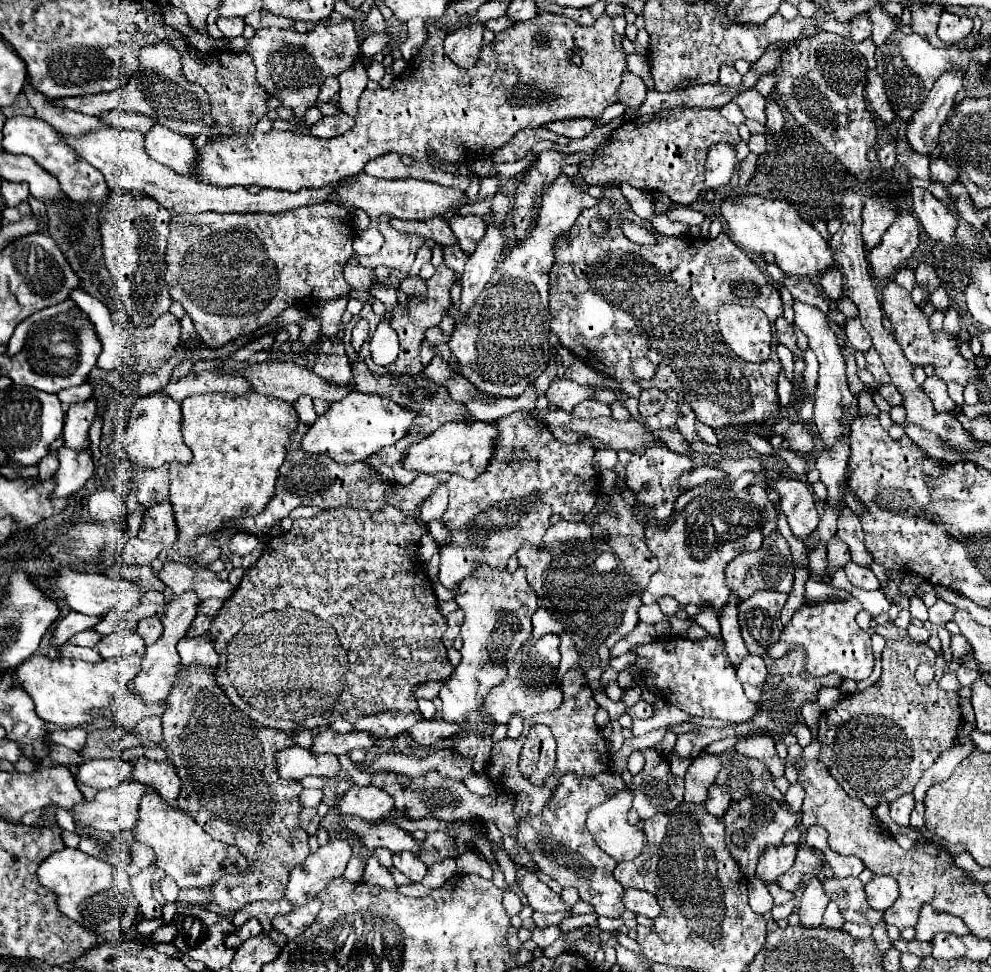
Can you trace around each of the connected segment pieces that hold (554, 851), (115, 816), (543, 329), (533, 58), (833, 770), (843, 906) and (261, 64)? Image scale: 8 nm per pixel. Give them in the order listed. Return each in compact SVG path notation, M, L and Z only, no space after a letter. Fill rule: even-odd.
M602 772L598 776L564 774L544 810L538 816L524 816L518 820L516 840L528 850L536 868L554 878L562 888L576 888L584 902L590 902L598 916L618 918L626 910L622 904L624 888L614 880L612 870L616 862L608 854L600 854L598 844L586 828L586 810L604 802L612 794L626 790L626 784L616 772Z
M124 780L116 788L98 790L92 800L76 804L70 814L78 822L76 828L94 828L100 832L122 832L132 830L136 824L136 812L140 796L144 796L148 788L134 780Z
M558 176L544 190L540 216L532 234L500 260L486 290L476 298L462 322L456 324L448 338L448 348L458 360L458 374L472 382L480 392L514 398L546 370L550 360L548 272L556 258L556 240L572 228L582 210L596 204L598 200L586 194L568 176Z
M538 12L536 18L532 20L526 20L526 22L518 22L514 26L510 26L508 30L500 32L494 42L488 46L488 48L482 48L476 64L472 68L458 68L452 60L448 60L448 56L444 56L444 48L442 48L442 38L446 32L438 30L436 24L438 20L432 20L428 22L428 40L424 42L422 50L408 62L408 66L404 68L400 80L396 76L396 80L392 82L390 88L378 88L378 90L364 90L360 100L358 100L358 118L356 118L356 124L352 130L348 130L344 136L338 136L338 138L332 138L332 140L320 140L320 138L314 138L314 136L304 136L304 134L292 134L292 132L282 132L282 130L272 130L268 134L262 134L258 130L254 132L248 132L248 134L232 134L232 136L220 136L216 140L208 140L208 144L204 148L198 150L198 160L196 160L196 166L192 170L192 176L200 182L206 182L206 184L214 184L214 186L220 186L220 188L228 188L228 186L260 186L260 188L284 188L284 190L296 190L296 188L318 188L320 184L332 184L336 180L342 180L344 176L356 176L362 172L364 164L368 160L372 160L374 156L380 156L384 152L396 152L396 154L408 154L412 156L414 160L422 160L422 162L430 162L430 154L428 152L434 152L438 160L448 160L448 162L462 162L462 164L468 164L476 158L486 158L490 156L496 148L502 148L518 130L522 128L540 128L548 122L554 122L554 120L566 120L566 118L598 118L602 114L602 110L614 102L618 102L618 88L622 84L622 76L628 72L628 66L626 66L626 54L622 50L622 36L614 32L614 24L612 24L612 18L610 16L600 16L592 26L582 26L562 14L550 14L550 12ZM544 34L548 38L546 46L538 44L536 38Z
M892 622L876 626L876 632L888 638L882 652L882 676L880 688L872 686L858 694L844 696L832 710L824 712L818 722L818 742L820 742L820 762L828 768L832 778L848 792L848 796L862 800L870 808L880 802L894 802L896 798L910 794L918 784L920 776L934 764L940 752L954 746L958 726L962 722L958 700L954 692L944 692L938 686L938 678L930 686L920 686L914 678L918 664L936 662L936 654L928 644L914 642L904 628L894 626Z
M822 878L824 892L834 904L838 904L846 922L876 926L882 920L882 912L868 906L864 884L858 878Z
M344 18L340 24L316 26L312 32L300 34L282 28L264 28L248 44L248 52L256 64L256 76L272 96L276 96L286 108L296 112L296 120L304 116L320 92L326 78L338 76L350 68L358 58L358 28L352 18Z

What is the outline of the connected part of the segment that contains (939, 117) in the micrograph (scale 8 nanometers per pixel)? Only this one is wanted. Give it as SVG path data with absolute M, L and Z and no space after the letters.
M958 68L944 72L936 80L922 108L908 120L906 140L912 144L914 152L930 156L932 150L938 146L936 138L940 134L940 124L954 106L954 96L962 88L962 76L964 74Z

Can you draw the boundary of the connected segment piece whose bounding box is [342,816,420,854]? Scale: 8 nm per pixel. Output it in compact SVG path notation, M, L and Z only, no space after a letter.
M344 816L342 818L342 828L346 828L352 834L358 834L358 838L362 840L362 844L374 852L376 848L388 848L392 854L394 852L420 852L420 842L414 840L410 834L406 834L402 828L390 824L388 820L380 820L380 822L366 822L360 820L358 816Z

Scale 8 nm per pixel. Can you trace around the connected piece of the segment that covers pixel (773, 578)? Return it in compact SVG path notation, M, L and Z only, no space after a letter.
M774 530L768 536L768 540L762 542L762 548L736 556L726 568L726 580L728 580L728 588L736 590L742 600L752 596L758 590L776 590L776 592L784 592L784 594L792 592L794 560L790 556L790 546L784 540L784 536L778 530Z

